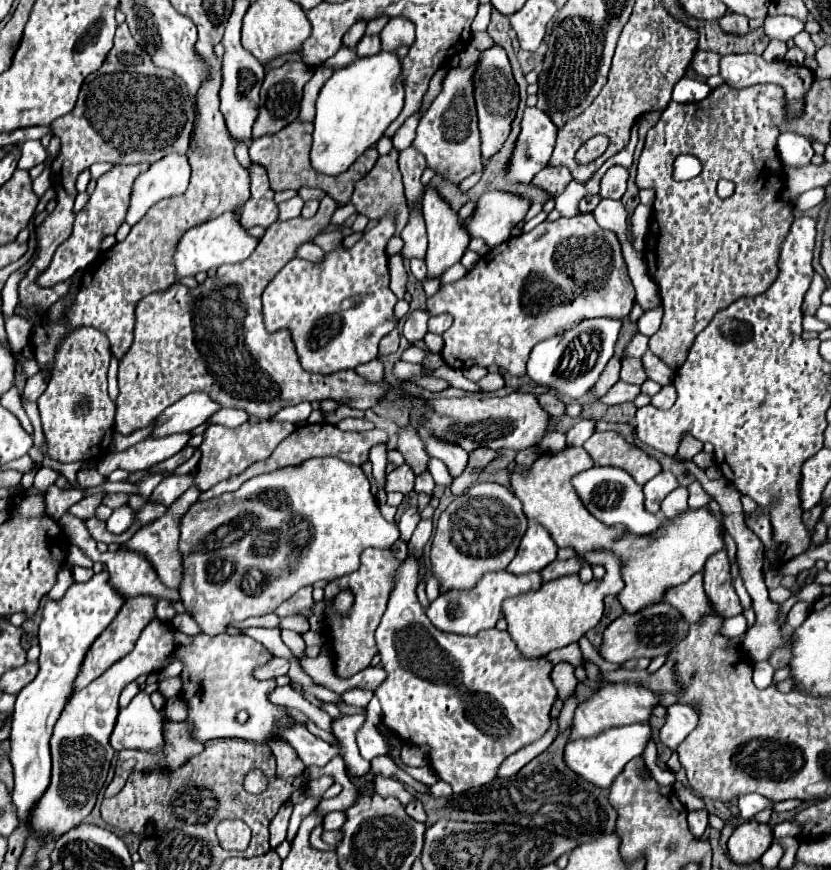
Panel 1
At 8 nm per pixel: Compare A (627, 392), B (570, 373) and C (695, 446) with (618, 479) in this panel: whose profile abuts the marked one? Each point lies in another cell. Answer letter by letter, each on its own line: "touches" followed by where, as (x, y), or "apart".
A: apart
B: apart
C: apart

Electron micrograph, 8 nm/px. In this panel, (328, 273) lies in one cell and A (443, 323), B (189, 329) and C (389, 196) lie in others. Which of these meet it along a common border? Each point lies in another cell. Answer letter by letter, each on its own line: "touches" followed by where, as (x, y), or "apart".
A: apart
B: touches (288, 331)
C: touches (395, 221)

